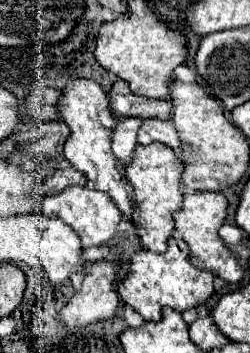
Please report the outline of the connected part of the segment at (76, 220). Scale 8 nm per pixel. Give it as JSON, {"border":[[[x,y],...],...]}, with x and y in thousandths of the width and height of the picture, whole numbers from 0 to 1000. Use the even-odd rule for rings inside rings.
{"border":[[[264,530],[264,541],[184,552],[168,564],[168,603],[240,609],[248,626],[304,654],[304,666],[320,671],[336,705],[368,700],[368,694],[432,688],[448,677],[448,666],[456,666],[456,649],[464,649],[472,626],[488,620],[480,592],[456,581],[456,569],[432,564],[424,547],[384,541],[368,530]]]}

